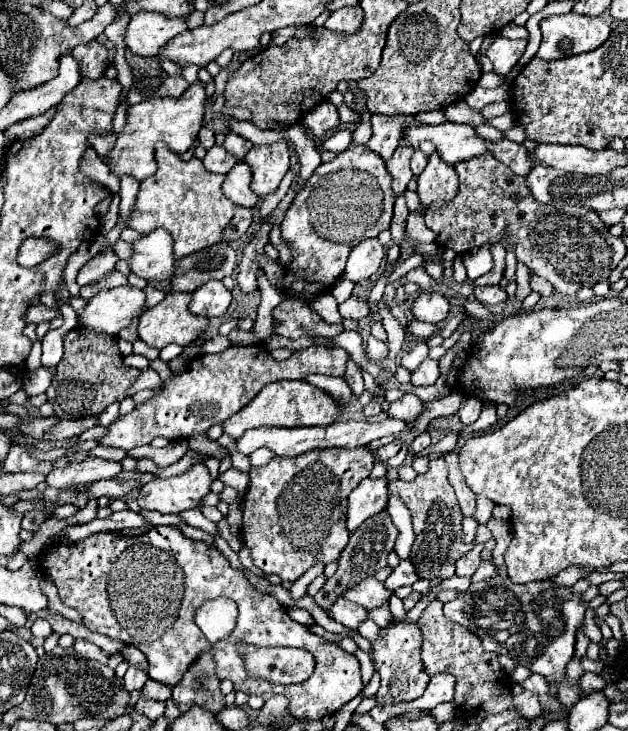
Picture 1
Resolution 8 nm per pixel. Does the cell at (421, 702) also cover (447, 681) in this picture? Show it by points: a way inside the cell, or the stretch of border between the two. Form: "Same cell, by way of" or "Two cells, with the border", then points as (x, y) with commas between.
Same cell, by way of (438, 695)

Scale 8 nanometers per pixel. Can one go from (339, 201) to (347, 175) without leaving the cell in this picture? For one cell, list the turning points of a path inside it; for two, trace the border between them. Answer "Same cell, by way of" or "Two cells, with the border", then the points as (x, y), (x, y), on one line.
Same cell, by way of (344, 190)

